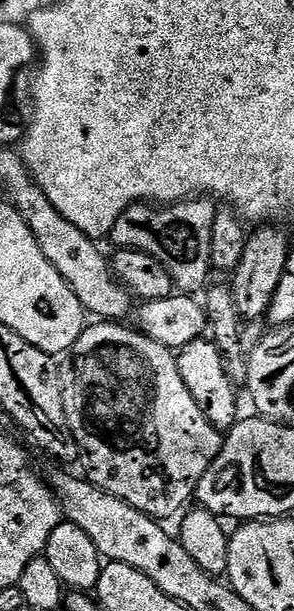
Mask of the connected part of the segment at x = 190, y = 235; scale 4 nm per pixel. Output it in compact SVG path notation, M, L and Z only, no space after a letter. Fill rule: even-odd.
M199 196L194 200L167 204L162 208L152 208L147 204L128 206L115 222L109 235L110 241L115 241L114 245L124 250L138 250L140 254L156 258L166 268L170 281L179 285L180 291L202 291L202 281L213 270L211 245L213 224L217 221L214 204L214 201Z

